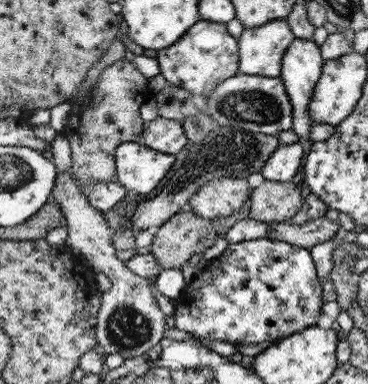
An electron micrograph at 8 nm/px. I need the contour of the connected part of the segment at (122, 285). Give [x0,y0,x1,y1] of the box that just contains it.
[54,170,166,359]

